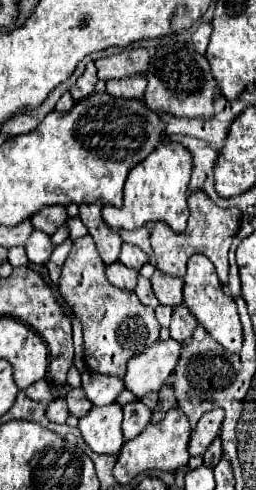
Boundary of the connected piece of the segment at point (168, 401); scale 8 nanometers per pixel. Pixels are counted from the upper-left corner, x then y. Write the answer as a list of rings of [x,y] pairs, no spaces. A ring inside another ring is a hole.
[[[165,384],[157,396],[159,396],[159,406],[157,406],[159,412],[165,414],[169,408],[177,406],[177,400],[175,400],[175,396],[173,396],[173,388],[171,388],[169,384]]]

